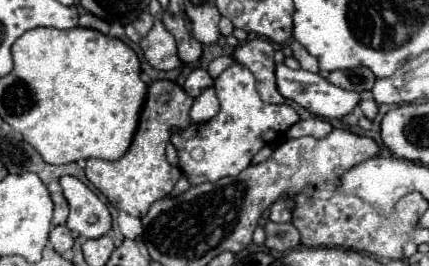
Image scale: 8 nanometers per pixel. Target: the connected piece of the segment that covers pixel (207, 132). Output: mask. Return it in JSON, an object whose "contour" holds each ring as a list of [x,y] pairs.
{"contour":[[[235,63],[215,79],[215,93],[219,97],[219,113],[203,123],[191,125],[185,131],[173,131],[171,143],[179,149],[179,167],[191,185],[219,181],[221,177],[239,175],[255,157],[255,153],[279,139],[291,125],[299,121],[299,115],[289,105],[267,105],[259,99],[255,89],[255,77],[243,65]]]}

